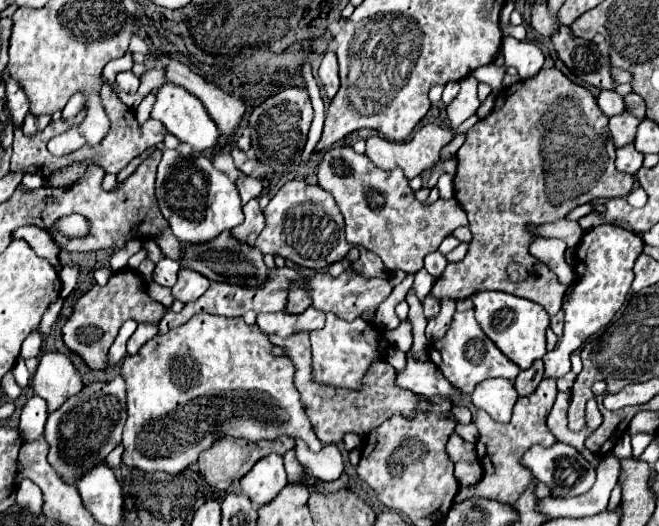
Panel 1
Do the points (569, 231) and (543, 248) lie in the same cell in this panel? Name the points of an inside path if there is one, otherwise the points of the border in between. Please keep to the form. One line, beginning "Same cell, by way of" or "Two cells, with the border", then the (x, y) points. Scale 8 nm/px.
Two cells, with the border (538, 237), (545, 237), (550, 239), (558, 238), (564, 240), (565, 244), (567, 245), (567, 250)

